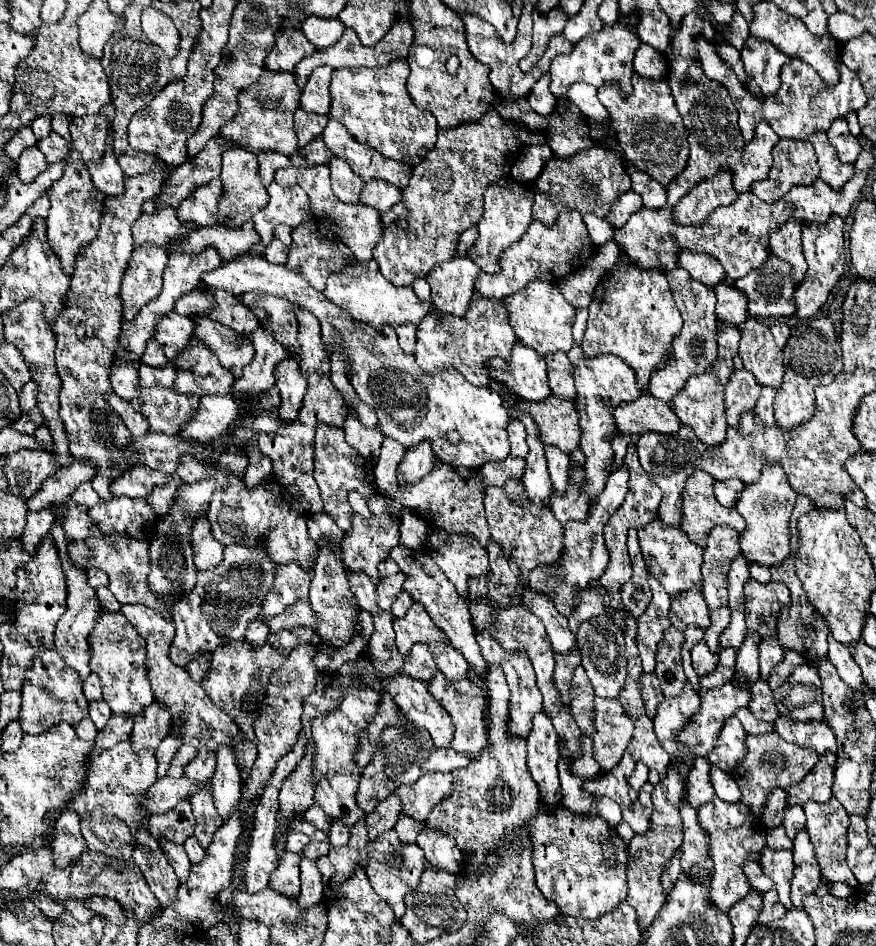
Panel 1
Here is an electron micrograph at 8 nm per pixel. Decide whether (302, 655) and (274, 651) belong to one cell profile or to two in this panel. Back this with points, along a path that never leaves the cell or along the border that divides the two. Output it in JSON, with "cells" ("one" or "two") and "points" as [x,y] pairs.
{"cells":"two","points":[[279,669],[285,663],[293,648],[304,643],[313,642]]}

